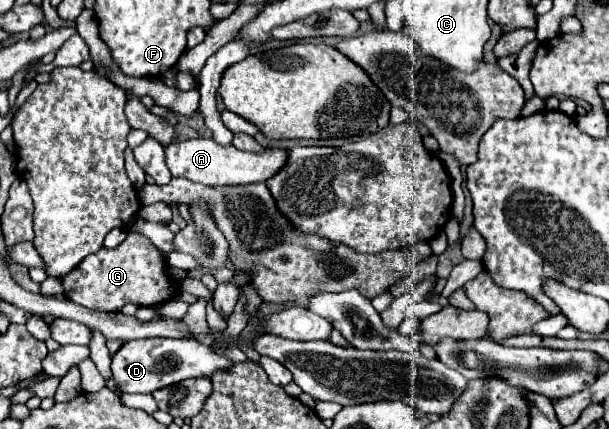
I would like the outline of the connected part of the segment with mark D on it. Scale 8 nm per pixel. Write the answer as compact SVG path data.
M137 339L127 341L111 357L111 371L117 387L123 393L153 393L167 385L179 383L189 377L211 377L217 369L229 367L231 361L213 353L197 339Z

